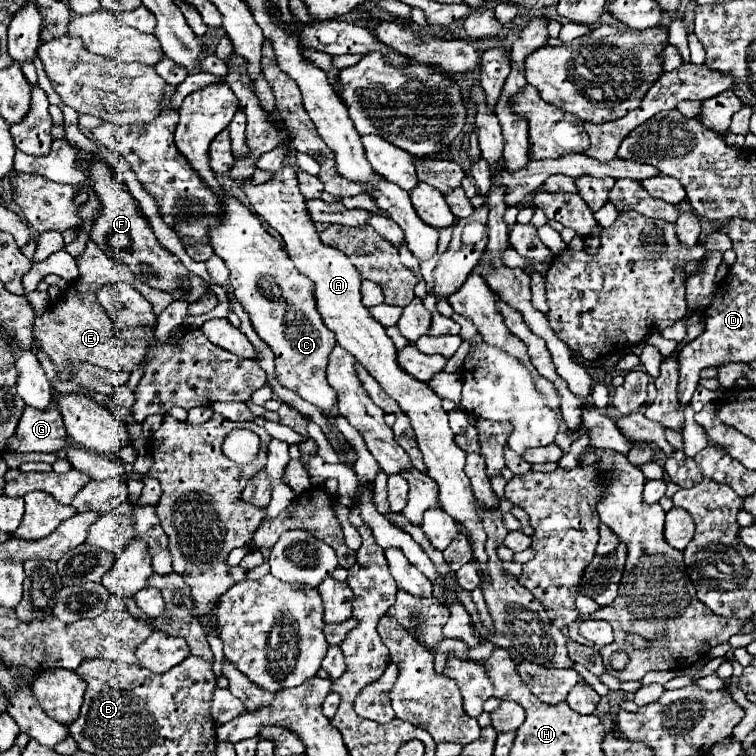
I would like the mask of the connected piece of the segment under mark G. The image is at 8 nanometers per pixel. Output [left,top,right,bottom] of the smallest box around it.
[8,397,66,453]

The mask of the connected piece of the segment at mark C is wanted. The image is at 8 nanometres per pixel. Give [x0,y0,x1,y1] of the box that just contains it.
[210,197,338,411]

